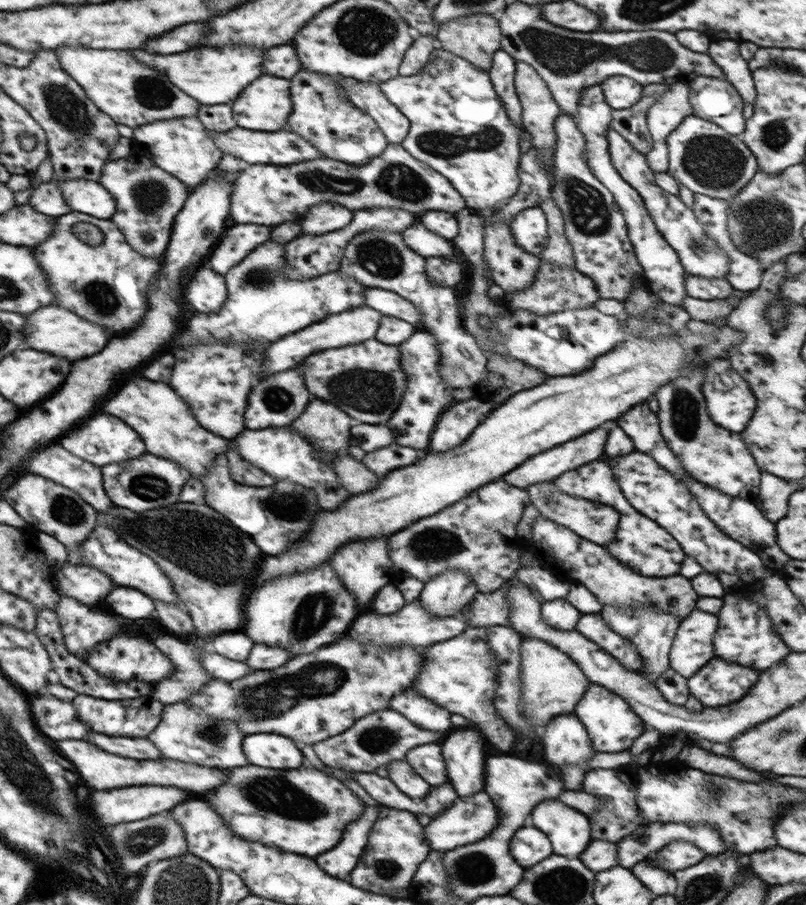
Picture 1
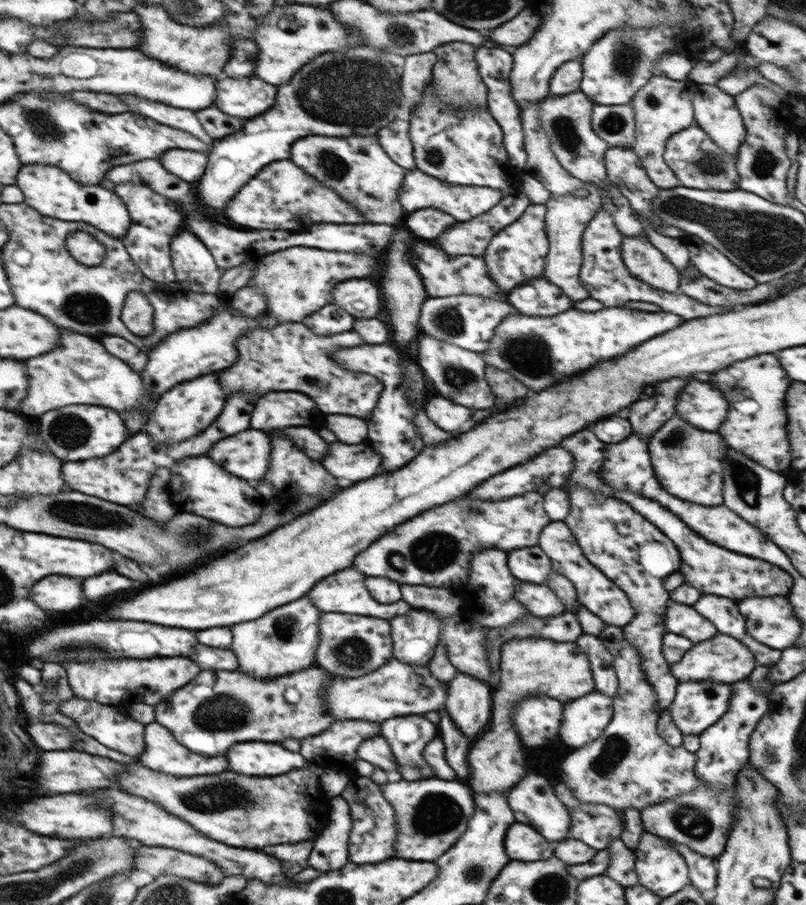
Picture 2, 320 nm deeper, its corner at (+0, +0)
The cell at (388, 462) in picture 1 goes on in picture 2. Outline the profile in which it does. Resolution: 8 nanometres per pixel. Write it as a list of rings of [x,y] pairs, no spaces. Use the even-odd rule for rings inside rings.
[[[336,441],[320,463],[337,480],[354,484],[382,473],[380,458],[368,442],[348,445]]]

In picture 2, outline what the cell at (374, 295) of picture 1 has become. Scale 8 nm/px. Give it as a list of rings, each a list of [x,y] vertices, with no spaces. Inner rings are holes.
[[[361,278],[339,282],[331,290],[331,300],[336,306],[346,310],[353,317],[374,316],[382,310],[383,298],[377,281],[368,282]]]

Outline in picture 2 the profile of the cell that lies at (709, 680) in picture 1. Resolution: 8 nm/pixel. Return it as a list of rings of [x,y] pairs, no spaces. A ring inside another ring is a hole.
[[[709,680],[679,682],[669,709],[683,735],[699,735],[728,710],[731,696],[731,684]]]

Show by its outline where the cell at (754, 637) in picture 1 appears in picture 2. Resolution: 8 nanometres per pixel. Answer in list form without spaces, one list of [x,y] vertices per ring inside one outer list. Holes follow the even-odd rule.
[[[719,632],[708,640],[695,643],[675,665],[670,667],[671,673],[679,682],[709,680],[710,682],[731,684],[748,678],[756,665],[758,664],[752,651],[744,646],[743,642]]]

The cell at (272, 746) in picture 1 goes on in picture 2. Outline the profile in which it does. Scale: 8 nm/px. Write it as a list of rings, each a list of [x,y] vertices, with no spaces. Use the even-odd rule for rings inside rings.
[[[272,742],[236,743],[226,758],[232,772],[246,776],[278,776],[306,766],[306,758]]]

